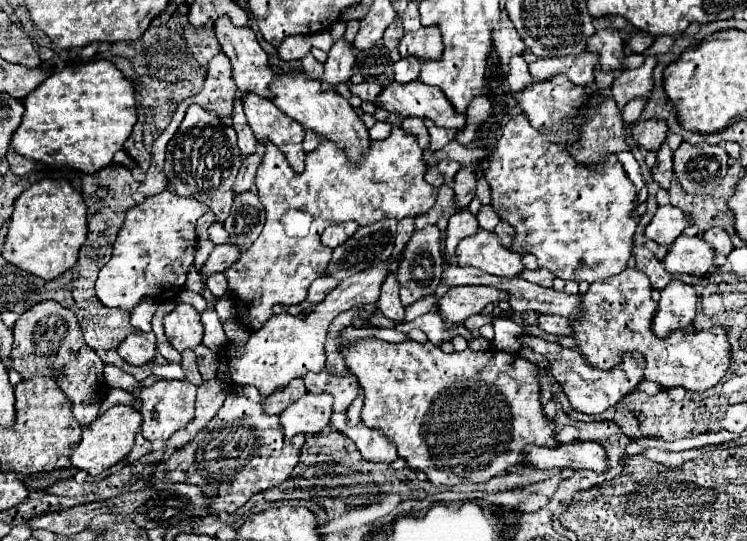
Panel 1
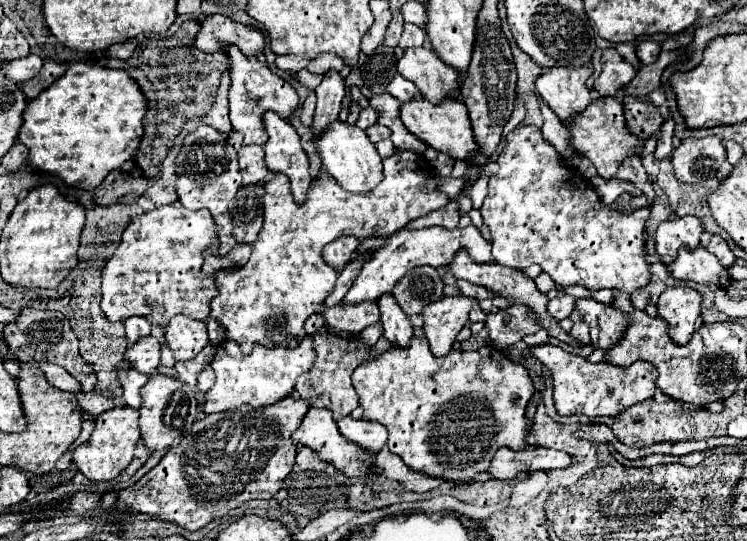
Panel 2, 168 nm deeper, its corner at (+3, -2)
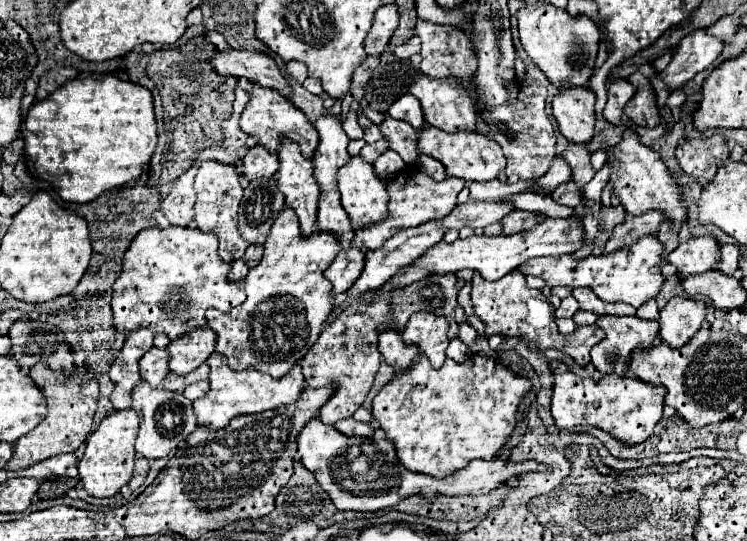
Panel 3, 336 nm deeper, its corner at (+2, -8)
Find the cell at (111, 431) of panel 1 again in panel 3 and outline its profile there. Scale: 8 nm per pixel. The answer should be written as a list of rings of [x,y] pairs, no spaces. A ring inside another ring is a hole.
[[[133,408],[127,410],[113,410],[107,414],[97,430],[87,438],[87,448],[83,458],[79,460],[79,478],[83,480],[85,490],[91,496],[107,498],[121,490],[131,480],[133,464],[135,464],[135,436],[139,430],[139,418]]]

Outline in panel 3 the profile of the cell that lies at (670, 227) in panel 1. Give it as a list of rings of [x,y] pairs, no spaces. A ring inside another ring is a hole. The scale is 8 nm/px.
[[[713,234],[691,236],[687,242],[679,242],[679,246],[667,256],[667,262],[677,266],[683,276],[701,274],[709,268],[717,268],[717,242]]]

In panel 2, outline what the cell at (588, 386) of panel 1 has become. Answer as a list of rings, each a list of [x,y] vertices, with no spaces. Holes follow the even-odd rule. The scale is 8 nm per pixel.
[[[534,346],[532,354],[550,370],[554,380],[554,404],[560,416],[584,414],[584,416],[620,416],[632,404],[644,402],[654,396],[656,368],[648,362],[634,362],[628,368],[614,366],[610,362],[592,364],[576,354],[568,354],[558,346]]]

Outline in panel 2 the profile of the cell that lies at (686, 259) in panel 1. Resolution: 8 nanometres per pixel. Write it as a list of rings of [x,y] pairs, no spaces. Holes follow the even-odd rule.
[[[698,246],[696,250],[682,248],[678,252],[678,258],[668,268],[678,280],[712,284],[718,288],[726,288],[730,284],[728,270],[720,266],[718,260],[710,252],[706,252],[704,246]]]

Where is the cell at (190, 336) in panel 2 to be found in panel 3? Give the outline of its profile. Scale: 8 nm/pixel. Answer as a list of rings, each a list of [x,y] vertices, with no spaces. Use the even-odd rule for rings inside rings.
[[[207,326],[195,328],[167,346],[169,368],[175,374],[189,374],[215,352],[215,336]]]

